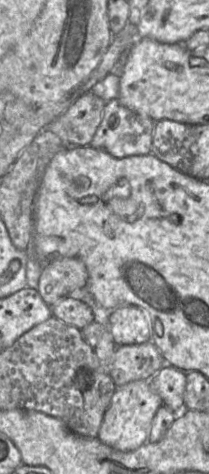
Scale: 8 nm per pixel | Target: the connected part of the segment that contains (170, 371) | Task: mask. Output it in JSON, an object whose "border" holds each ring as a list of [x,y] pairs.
{"border":[[[165,364],[149,379],[151,389],[161,397],[163,405],[176,414],[184,410],[186,374],[184,371]]]}

